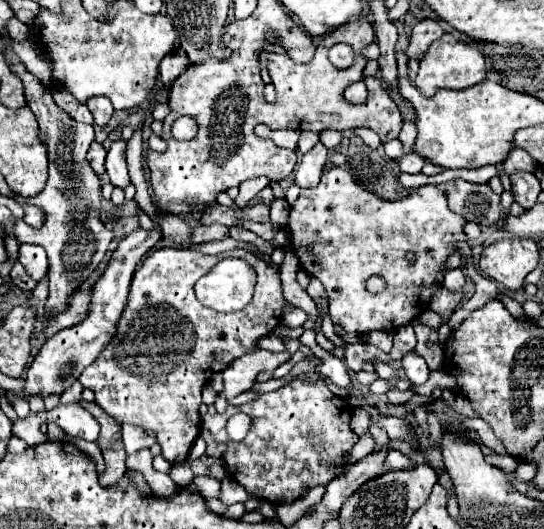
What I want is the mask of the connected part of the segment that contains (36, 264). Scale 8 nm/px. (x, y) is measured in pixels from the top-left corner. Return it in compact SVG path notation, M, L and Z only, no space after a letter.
M20 244L20 262L26 268L28 276L36 282L40 282L46 272L48 272L48 264L46 264L46 252L42 252L40 246L32 246L32 244Z

